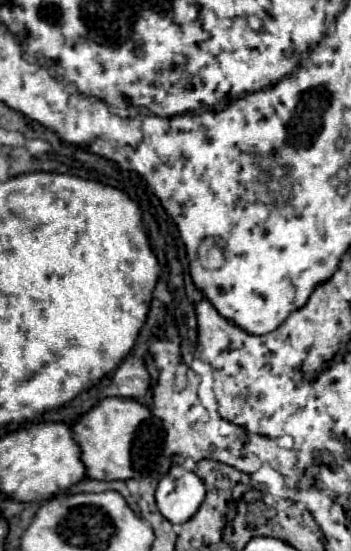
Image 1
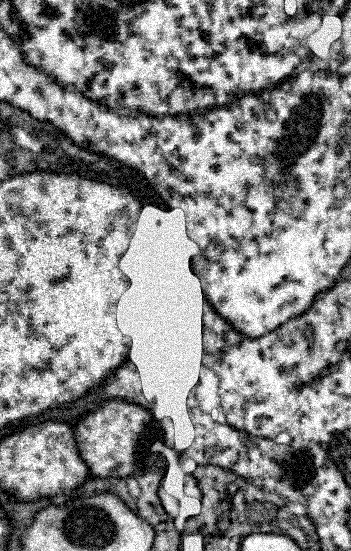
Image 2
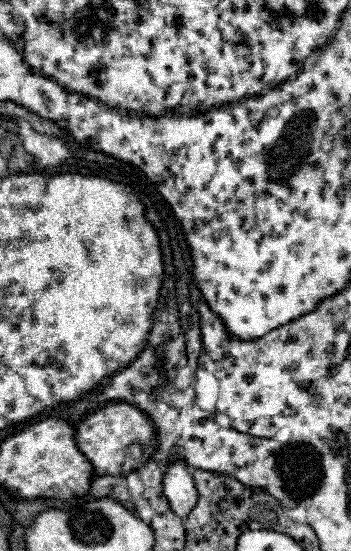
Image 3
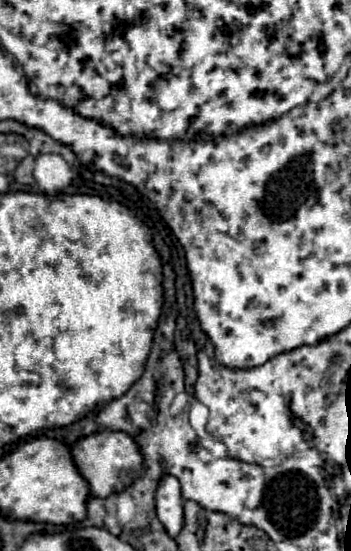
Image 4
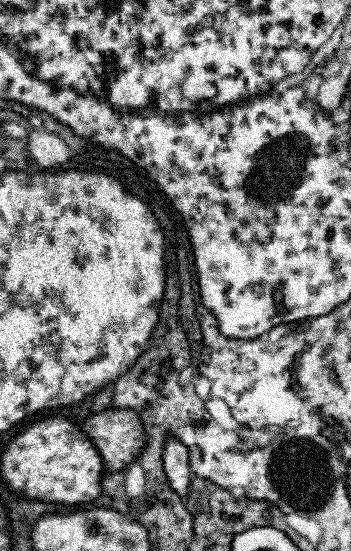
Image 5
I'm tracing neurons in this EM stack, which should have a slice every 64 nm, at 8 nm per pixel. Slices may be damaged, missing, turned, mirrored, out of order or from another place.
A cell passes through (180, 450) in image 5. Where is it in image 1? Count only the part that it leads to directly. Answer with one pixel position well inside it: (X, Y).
(181, 494)

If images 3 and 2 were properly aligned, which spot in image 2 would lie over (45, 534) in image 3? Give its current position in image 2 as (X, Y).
(45, 534)

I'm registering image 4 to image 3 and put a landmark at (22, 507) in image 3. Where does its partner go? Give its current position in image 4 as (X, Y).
(12, 527)

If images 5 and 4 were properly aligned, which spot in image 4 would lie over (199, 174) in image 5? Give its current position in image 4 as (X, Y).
(201, 201)

